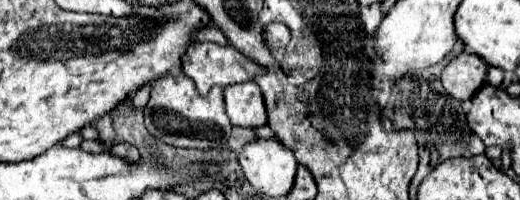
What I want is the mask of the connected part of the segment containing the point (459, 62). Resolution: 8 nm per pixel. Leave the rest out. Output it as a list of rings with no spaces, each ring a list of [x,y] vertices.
[[[469,52],[459,54],[451,64],[445,66],[441,74],[445,92],[461,102],[471,100],[471,96],[479,92],[479,88],[485,84],[487,68],[489,66],[475,54]]]

